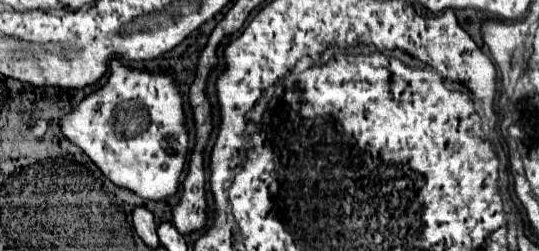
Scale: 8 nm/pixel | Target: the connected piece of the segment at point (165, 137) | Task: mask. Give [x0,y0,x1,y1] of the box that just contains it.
[60,60,188,200]

